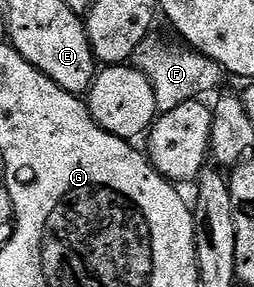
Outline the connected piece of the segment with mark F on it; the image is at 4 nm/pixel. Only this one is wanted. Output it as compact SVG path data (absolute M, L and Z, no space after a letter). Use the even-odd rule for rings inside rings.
M150 34L136 47L131 61L132 67L148 77L156 96L158 113L175 110L183 102L198 99L217 89L227 78L223 68L213 59L207 59L192 49L175 46L158 34Z

